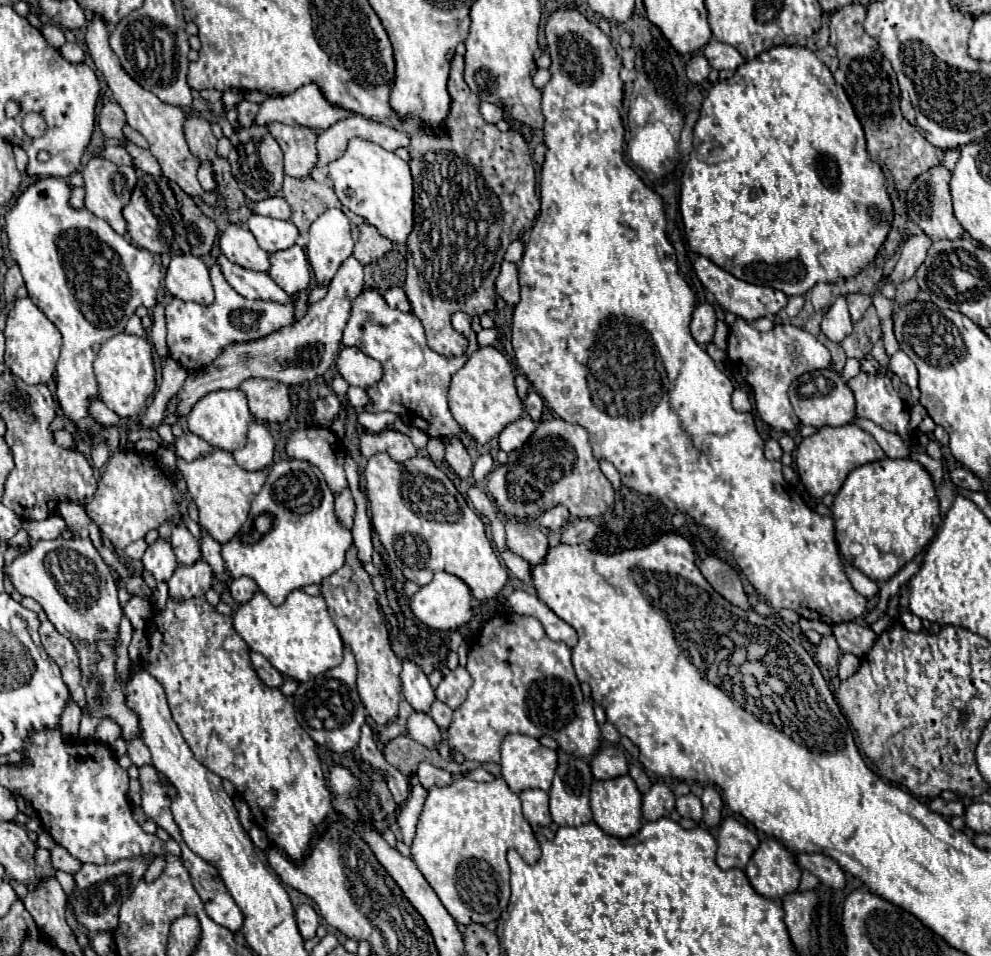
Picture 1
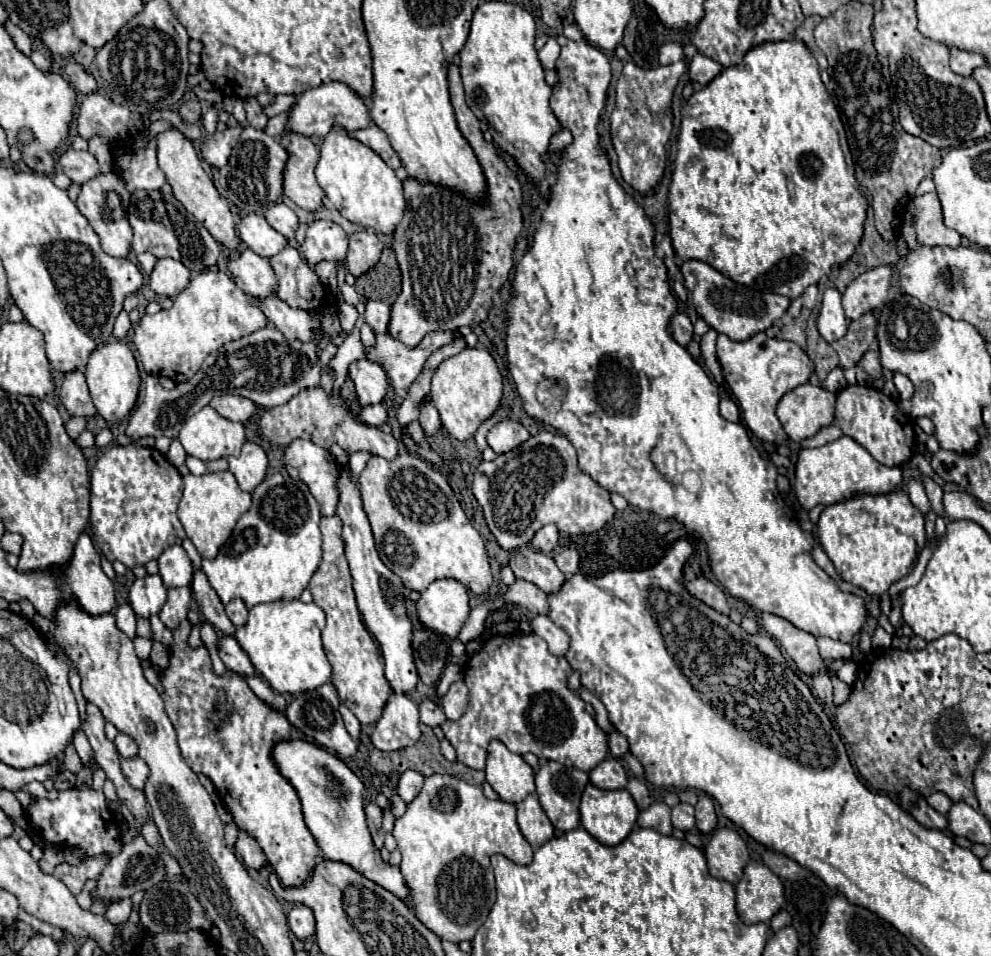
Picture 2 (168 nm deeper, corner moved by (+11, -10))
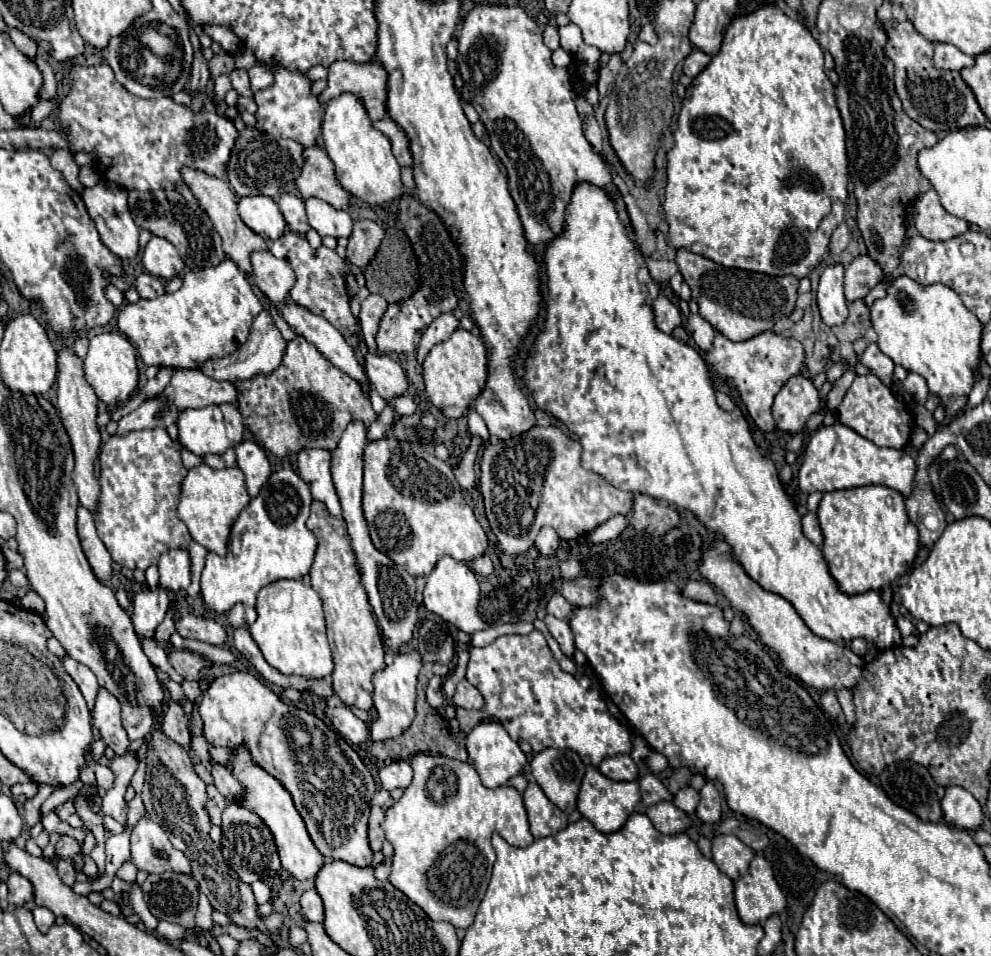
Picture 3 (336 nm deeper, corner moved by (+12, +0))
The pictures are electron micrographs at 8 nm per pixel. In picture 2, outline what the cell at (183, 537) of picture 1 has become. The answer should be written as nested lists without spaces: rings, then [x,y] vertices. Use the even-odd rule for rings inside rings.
[[[171,546],[167,548],[159,558],[159,576],[165,584],[165,588],[181,588],[189,586],[193,578],[193,566],[183,550],[183,546]]]

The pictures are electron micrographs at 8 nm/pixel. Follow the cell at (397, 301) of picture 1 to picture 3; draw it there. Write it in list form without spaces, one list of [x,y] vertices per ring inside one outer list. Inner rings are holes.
[[[370,294],[366,300],[362,300],[362,308],[360,308],[360,328],[362,328],[362,340],[368,346],[368,352],[376,352],[376,330],[380,324],[380,318],[384,316],[388,302],[384,298],[380,298],[380,294]]]

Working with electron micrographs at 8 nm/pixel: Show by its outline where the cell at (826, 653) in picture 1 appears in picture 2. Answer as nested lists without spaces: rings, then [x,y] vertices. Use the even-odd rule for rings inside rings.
[[[825,674],[813,676],[813,692],[817,698],[821,698],[827,706],[833,706],[833,686],[831,680]]]

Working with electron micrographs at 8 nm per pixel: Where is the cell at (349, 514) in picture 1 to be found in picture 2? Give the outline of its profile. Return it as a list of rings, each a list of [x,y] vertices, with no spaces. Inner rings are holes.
[[[321,518],[321,534],[323,534],[323,560],[309,582],[309,590],[313,594],[313,602],[323,608],[327,616],[327,624],[323,628],[323,648],[327,660],[333,666],[331,682],[339,694],[339,700],[357,716],[363,726],[373,726],[385,708],[385,700],[389,698],[391,686],[385,678],[383,660],[377,642],[369,634],[363,624],[361,612],[357,608],[355,592],[351,588],[351,574],[345,558],[345,544],[341,538],[341,518]]]

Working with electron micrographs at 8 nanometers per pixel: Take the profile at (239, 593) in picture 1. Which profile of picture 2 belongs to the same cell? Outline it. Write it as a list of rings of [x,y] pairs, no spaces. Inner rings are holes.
[[[233,600],[233,602],[229,602],[227,606],[225,606],[225,612],[227,612],[227,616],[231,618],[231,622],[239,628],[239,626],[243,626],[245,622],[247,622],[247,608],[245,608],[245,604],[241,602],[241,600]]]

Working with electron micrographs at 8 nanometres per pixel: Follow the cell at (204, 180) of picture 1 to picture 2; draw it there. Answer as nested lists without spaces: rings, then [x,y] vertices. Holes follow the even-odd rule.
[[[217,102],[217,104],[213,104],[207,112],[205,112],[205,116],[203,116],[203,126],[205,126],[205,130],[211,134],[211,132],[215,132],[215,124],[217,124],[217,114],[219,114],[219,110],[223,108],[223,102]]]

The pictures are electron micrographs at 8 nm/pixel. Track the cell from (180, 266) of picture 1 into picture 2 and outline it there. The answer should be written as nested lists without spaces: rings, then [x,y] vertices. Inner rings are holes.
[[[159,258],[149,276],[149,286],[159,296],[175,298],[177,292],[181,292],[187,284],[189,284],[189,270],[173,258]]]

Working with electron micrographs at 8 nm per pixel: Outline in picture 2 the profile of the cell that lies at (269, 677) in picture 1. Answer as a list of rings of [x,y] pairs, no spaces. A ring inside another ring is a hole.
[[[219,636],[217,652],[229,670],[233,670],[237,674],[255,674],[255,668],[251,664],[249,656],[243,652],[243,648],[237,644],[235,638]]]

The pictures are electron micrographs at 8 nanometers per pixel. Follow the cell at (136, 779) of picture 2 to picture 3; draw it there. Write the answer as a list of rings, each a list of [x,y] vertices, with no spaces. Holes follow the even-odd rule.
[[[100,688],[96,698],[94,728],[98,728],[108,748],[112,748],[116,756],[124,756],[130,752],[130,738],[120,722],[120,702],[104,688]]]

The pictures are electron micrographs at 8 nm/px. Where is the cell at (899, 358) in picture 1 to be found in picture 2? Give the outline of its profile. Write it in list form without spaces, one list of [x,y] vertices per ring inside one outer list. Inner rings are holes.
[[[895,374],[893,376],[893,382],[895,382],[895,386],[897,386],[897,392],[899,392],[899,396],[901,396],[901,400],[911,400],[913,398],[913,384],[911,384],[911,380],[907,378],[907,376],[903,376],[903,374]]]

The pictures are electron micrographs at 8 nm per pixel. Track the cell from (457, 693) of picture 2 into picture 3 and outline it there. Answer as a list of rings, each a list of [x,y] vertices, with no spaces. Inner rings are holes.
[[[460,680],[452,696],[452,704],[466,710],[478,710],[484,704],[484,700],[482,700],[482,694],[468,680]]]

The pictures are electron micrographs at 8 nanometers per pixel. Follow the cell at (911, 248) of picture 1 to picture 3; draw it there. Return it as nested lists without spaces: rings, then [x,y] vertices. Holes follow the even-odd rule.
[[[858,256],[848,268],[846,268],[846,278],[844,278],[844,292],[846,300],[862,300],[870,288],[874,288],[880,282],[880,266],[872,262],[868,256]]]

